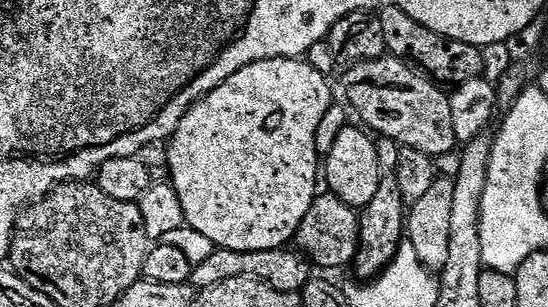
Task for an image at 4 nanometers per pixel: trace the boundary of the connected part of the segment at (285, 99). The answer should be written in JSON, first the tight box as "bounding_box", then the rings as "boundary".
{"bounding_box":[167,57,335,251],"boundary":[[[276,57],[275,59],[267,59],[259,63],[251,63],[247,67],[243,67],[243,71],[235,71],[235,75],[231,75],[231,79],[227,79],[223,83],[219,83],[219,87],[215,87],[215,91],[211,91],[205,97],[199,98],[198,101],[190,107],[187,115],[183,115],[183,119],[179,123],[179,127],[173,132],[172,137],[167,142],[169,148],[169,177],[168,180],[175,187],[175,191],[179,195],[179,201],[183,203],[183,211],[185,212],[185,224],[191,230],[194,229],[197,233],[202,233],[207,240],[210,241],[210,246],[219,249],[230,249],[231,251],[267,251],[268,249],[280,249],[286,243],[292,242],[296,238],[299,231],[299,223],[303,223],[303,218],[306,217],[307,211],[311,211],[311,203],[319,195],[319,188],[317,189],[317,181],[319,185],[319,154],[315,147],[315,131],[319,128],[320,121],[323,120],[323,115],[327,115],[330,105],[334,104],[335,97],[329,90],[330,78],[324,73],[315,71],[315,67],[311,67],[308,60],[294,59],[292,57]]]}

